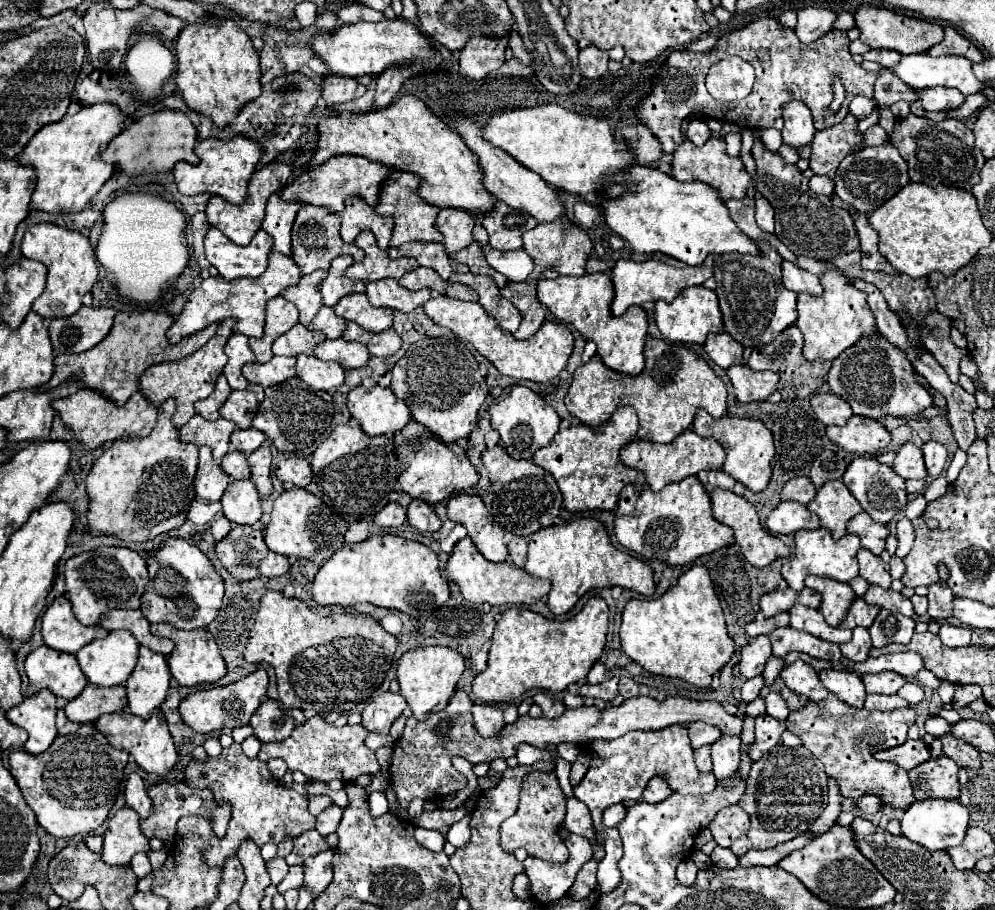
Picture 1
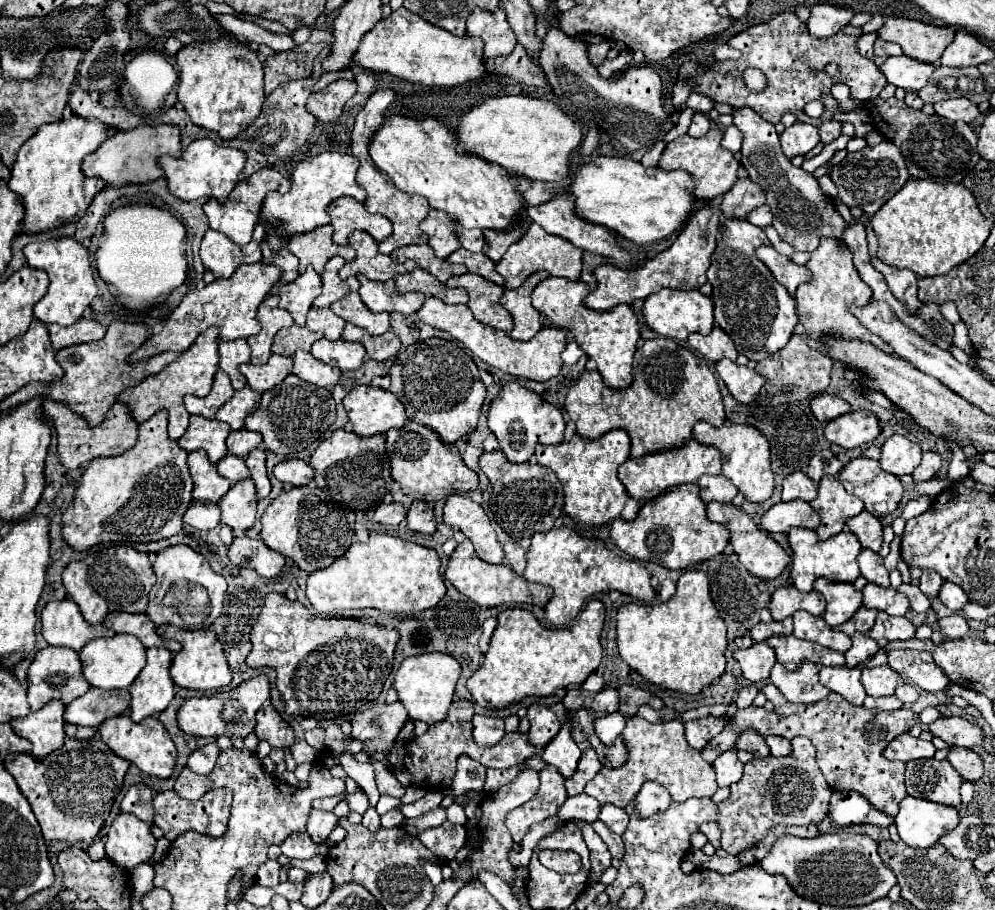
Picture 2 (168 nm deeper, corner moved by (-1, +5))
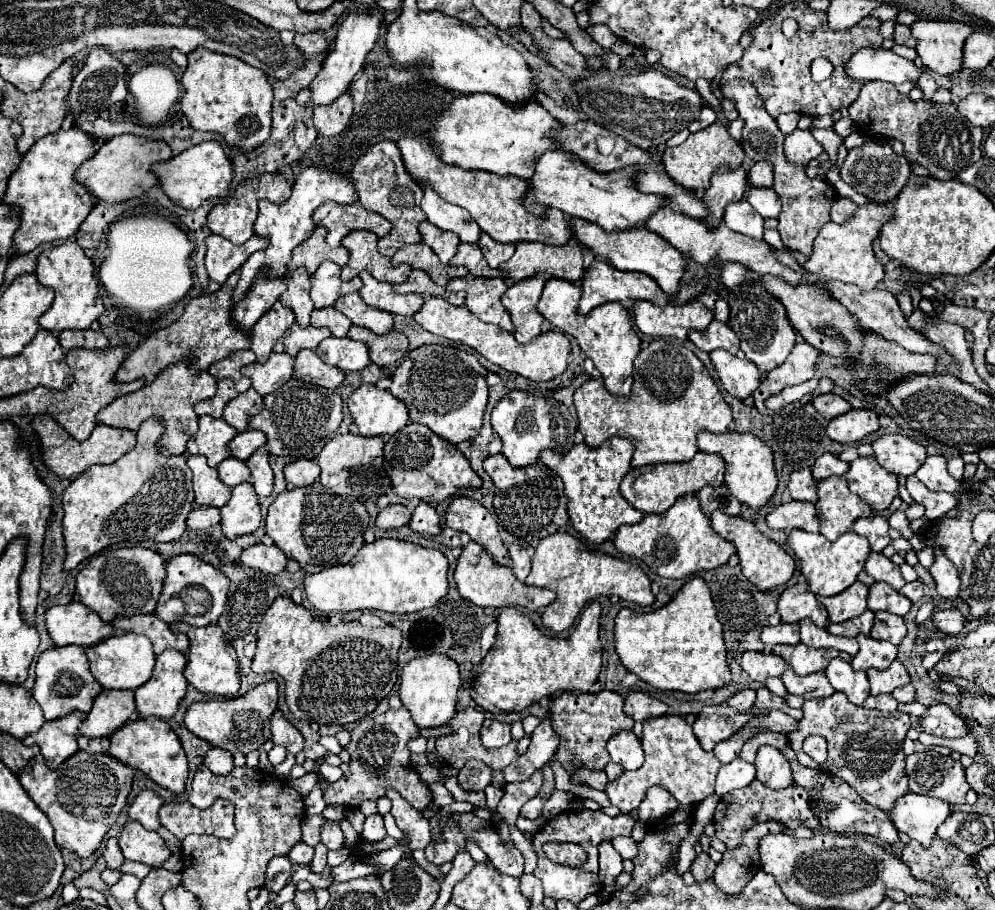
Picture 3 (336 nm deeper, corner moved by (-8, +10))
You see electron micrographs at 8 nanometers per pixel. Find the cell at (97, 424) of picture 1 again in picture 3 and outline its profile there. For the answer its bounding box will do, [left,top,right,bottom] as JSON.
[32,415,136,477]

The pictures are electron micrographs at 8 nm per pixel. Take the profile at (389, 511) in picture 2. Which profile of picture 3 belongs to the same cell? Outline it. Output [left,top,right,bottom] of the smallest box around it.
[376,505,410,529]

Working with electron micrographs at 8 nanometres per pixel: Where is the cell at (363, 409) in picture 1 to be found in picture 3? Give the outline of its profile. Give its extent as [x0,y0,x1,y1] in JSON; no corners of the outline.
[348,385,408,437]

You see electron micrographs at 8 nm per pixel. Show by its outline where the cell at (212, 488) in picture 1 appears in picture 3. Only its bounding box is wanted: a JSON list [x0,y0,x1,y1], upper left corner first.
[186,455,230,507]

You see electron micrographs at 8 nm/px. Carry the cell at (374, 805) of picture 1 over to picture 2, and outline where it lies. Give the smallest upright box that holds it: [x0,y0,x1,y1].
[363,806,379,830]

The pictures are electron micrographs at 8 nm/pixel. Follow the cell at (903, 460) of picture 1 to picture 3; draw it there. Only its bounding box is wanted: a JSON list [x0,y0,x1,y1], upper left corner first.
[872,435,926,475]

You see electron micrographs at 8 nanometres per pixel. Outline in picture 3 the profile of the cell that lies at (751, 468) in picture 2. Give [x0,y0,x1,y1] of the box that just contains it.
[698,431,778,509]

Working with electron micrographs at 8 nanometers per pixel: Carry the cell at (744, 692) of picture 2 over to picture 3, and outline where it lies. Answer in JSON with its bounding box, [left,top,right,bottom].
[728,689,756,713]

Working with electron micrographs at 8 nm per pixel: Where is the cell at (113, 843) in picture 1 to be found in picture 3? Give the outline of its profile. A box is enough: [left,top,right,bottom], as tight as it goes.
[120,821,170,869]

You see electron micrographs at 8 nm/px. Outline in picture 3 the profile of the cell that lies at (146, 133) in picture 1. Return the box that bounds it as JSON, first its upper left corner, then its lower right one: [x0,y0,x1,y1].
[74,135,172,203]

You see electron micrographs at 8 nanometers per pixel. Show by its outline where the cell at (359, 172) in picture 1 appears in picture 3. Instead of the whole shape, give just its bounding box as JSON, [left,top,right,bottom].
[234,167,356,303]

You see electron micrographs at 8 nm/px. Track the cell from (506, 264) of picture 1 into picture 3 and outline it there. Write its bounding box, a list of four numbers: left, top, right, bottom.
[422,185,480,243]

